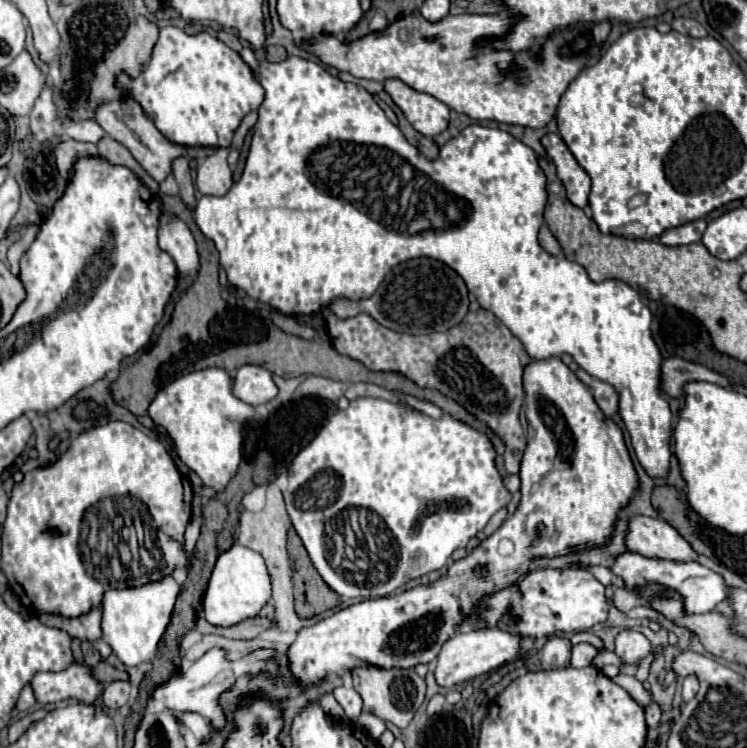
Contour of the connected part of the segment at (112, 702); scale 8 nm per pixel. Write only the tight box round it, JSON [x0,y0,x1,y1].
[102,682,130,708]

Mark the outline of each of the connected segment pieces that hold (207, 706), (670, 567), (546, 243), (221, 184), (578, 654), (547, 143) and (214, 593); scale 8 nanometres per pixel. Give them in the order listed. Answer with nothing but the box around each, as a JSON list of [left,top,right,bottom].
[[150,648,280,732],[612,552,730,612],[538,224,562,256],[196,148,232,196],[572,644,598,668],[542,134,590,208],[202,544,272,626]]

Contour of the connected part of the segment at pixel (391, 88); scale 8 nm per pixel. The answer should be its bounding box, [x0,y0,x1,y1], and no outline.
[384,78,450,136]

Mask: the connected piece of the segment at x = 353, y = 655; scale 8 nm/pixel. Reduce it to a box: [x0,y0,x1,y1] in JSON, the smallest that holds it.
[288,356,640,684]

